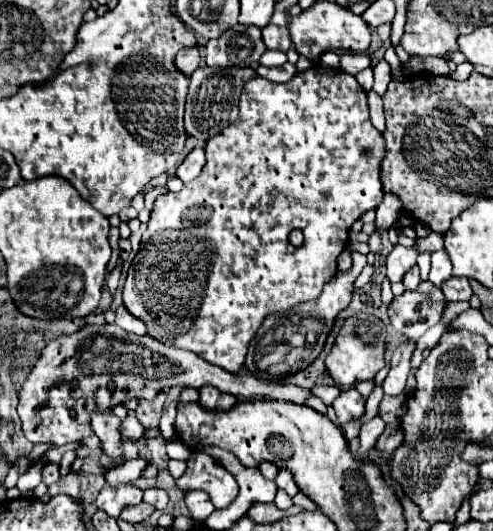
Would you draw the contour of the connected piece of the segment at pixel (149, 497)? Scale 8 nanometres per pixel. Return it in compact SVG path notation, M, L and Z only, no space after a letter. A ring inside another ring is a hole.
M148 488L144 490L144 502L152 504L156 510L164 510L168 504L168 494L162 488Z

